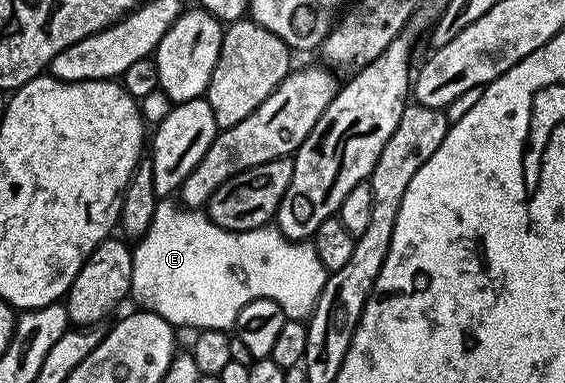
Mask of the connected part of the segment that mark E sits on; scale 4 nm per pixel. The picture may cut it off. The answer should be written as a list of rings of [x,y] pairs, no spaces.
[[[170,197],[159,198],[158,204],[156,205],[156,213],[152,217],[152,225],[143,233],[141,239],[137,240],[133,252],[130,295],[133,296],[133,298],[138,298],[137,306],[139,308],[154,311],[160,317],[164,317],[164,321],[171,323],[175,329],[182,329],[182,326],[186,326],[203,331],[207,331],[208,329],[226,331],[227,329],[233,328],[235,321],[238,320],[240,309],[244,309],[244,305],[248,305],[257,299],[271,299],[272,301],[276,301],[284,309],[287,319],[305,320],[310,312],[314,310],[314,306],[318,304],[318,298],[328,278],[328,273],[324,269],[320,257],[316,257],[316,249],[314,248],[313,242],[290,239],[287,235],[282,234],[277,226],[274,225],[257,227],[251,231],[229,231],[213,223],[205,210],[184,207],[181,202],[175,201]]]

